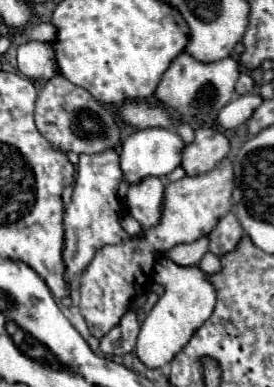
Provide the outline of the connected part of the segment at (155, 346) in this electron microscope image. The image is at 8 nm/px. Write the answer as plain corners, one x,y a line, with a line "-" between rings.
159,259
155,263
155,281
165,287
165,293
145,317
135,345
139,361
149,369
159,369
169,363
185,347
197,327
209,319
215,307
215,289
199,267
183,269
169,259

